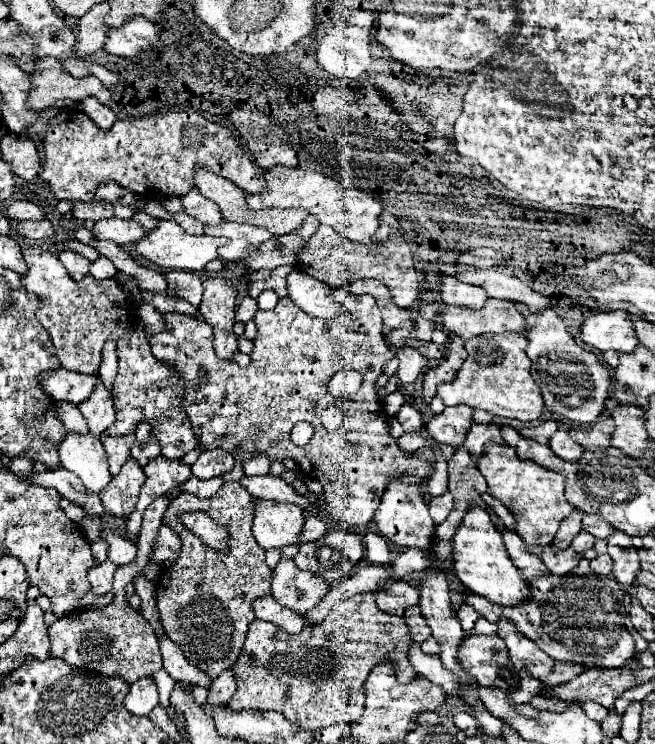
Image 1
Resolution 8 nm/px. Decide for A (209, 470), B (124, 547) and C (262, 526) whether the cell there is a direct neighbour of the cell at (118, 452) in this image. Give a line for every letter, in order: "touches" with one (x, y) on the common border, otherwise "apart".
A: apart
B: apart
C: apart

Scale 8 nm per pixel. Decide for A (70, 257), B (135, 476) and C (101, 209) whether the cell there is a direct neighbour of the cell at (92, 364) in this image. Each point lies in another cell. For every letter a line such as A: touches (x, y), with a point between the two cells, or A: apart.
A: touches (68, 272)
B: apart
C: apart

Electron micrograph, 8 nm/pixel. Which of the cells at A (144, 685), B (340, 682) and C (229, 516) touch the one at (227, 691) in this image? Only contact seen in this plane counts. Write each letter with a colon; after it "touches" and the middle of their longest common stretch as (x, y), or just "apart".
A: apart
B: touches (235, 686)
C: touches (221, 672)

